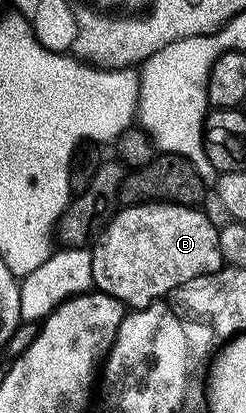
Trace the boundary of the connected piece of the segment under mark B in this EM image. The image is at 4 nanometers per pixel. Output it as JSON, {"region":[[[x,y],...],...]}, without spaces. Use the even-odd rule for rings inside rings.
{"region":[[[136,203],[133,205],[123,206],[122,211],[118,211],[110,219],[110,224],[102,231],[102,243],[98,243],[92,247],[90,256],[92,257],[92,281],[94,287],[105,293],[116,297],[127,308],[137,309],[147,307],[152,303],[157,303],[163,297],[169,296],[171,291],[175,291],[180,285],[185,283],[193,284],[202,275],[215,275],[216,272],[222,270],[224,264],[222,262],[222,254],[220,253],[220,241],[218,240],[218,227],[208,216],[198,207],[185,207],[179,203]]]}

